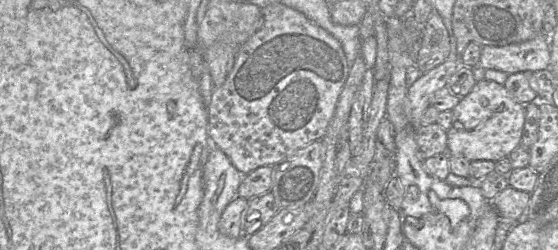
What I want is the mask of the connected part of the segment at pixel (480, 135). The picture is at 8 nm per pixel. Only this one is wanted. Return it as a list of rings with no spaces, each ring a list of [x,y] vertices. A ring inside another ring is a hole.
[[[482,80],[462,97],[452,110],[452,126],[447,131],[447,153],[468,161],[498,161],[521,145],[525,105],[511,97],[504,85]]]

